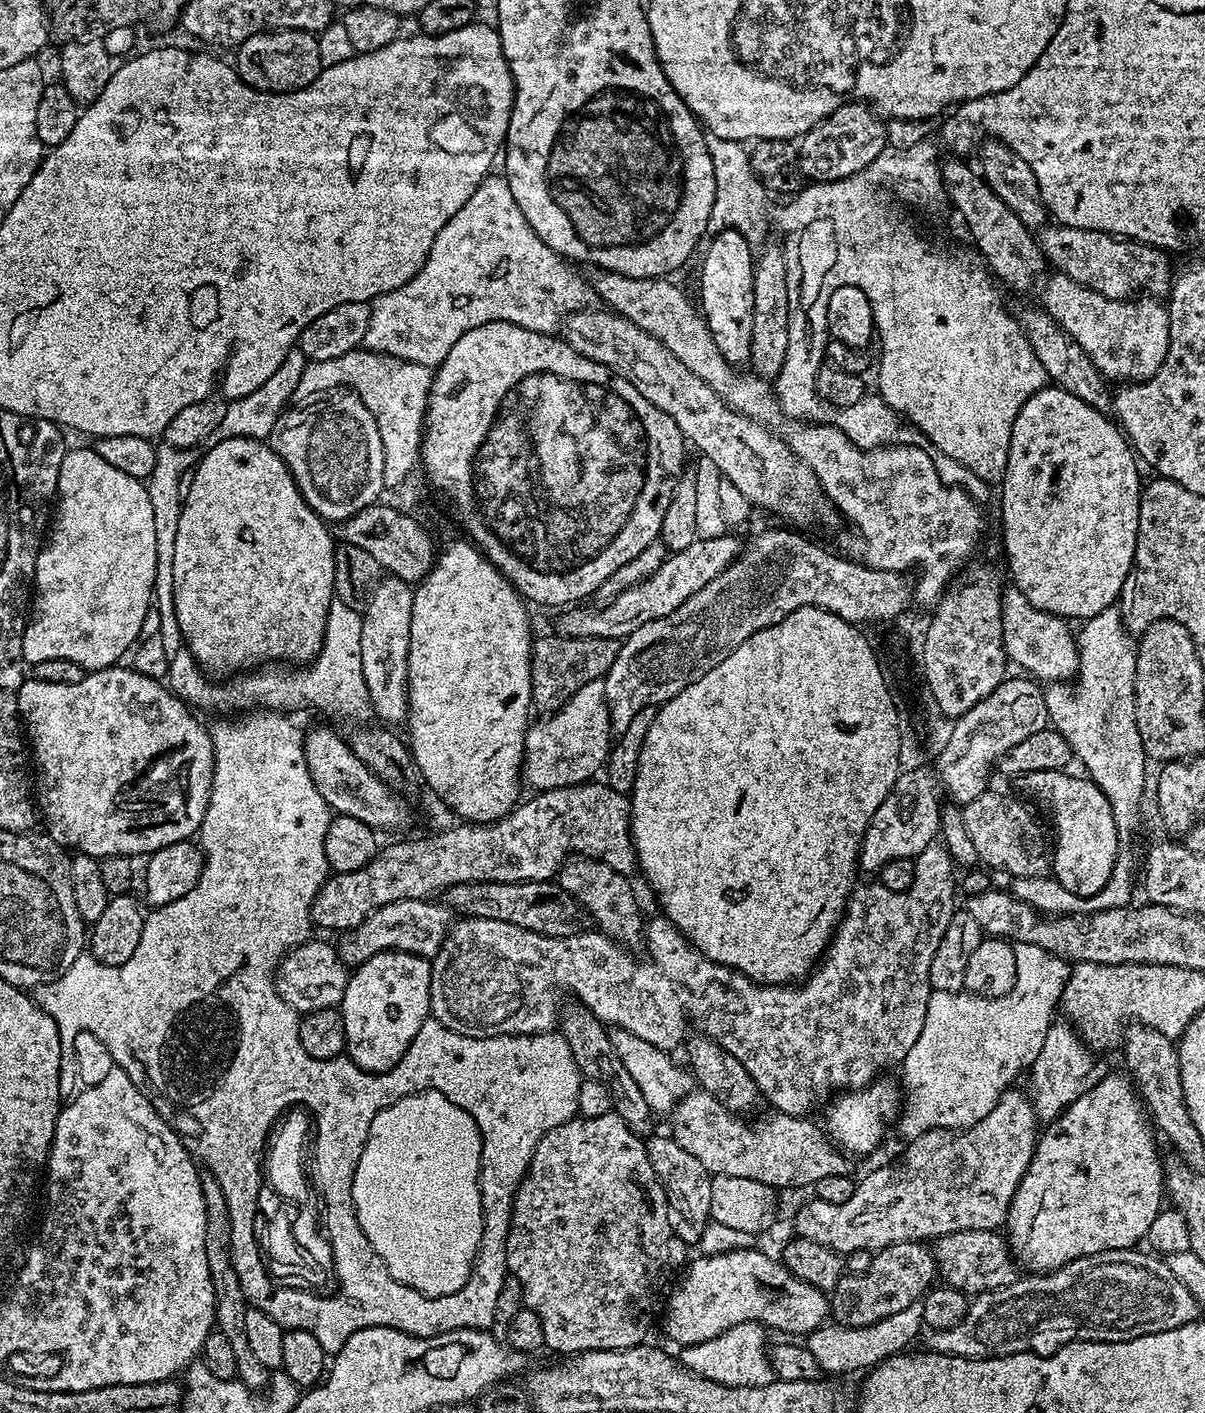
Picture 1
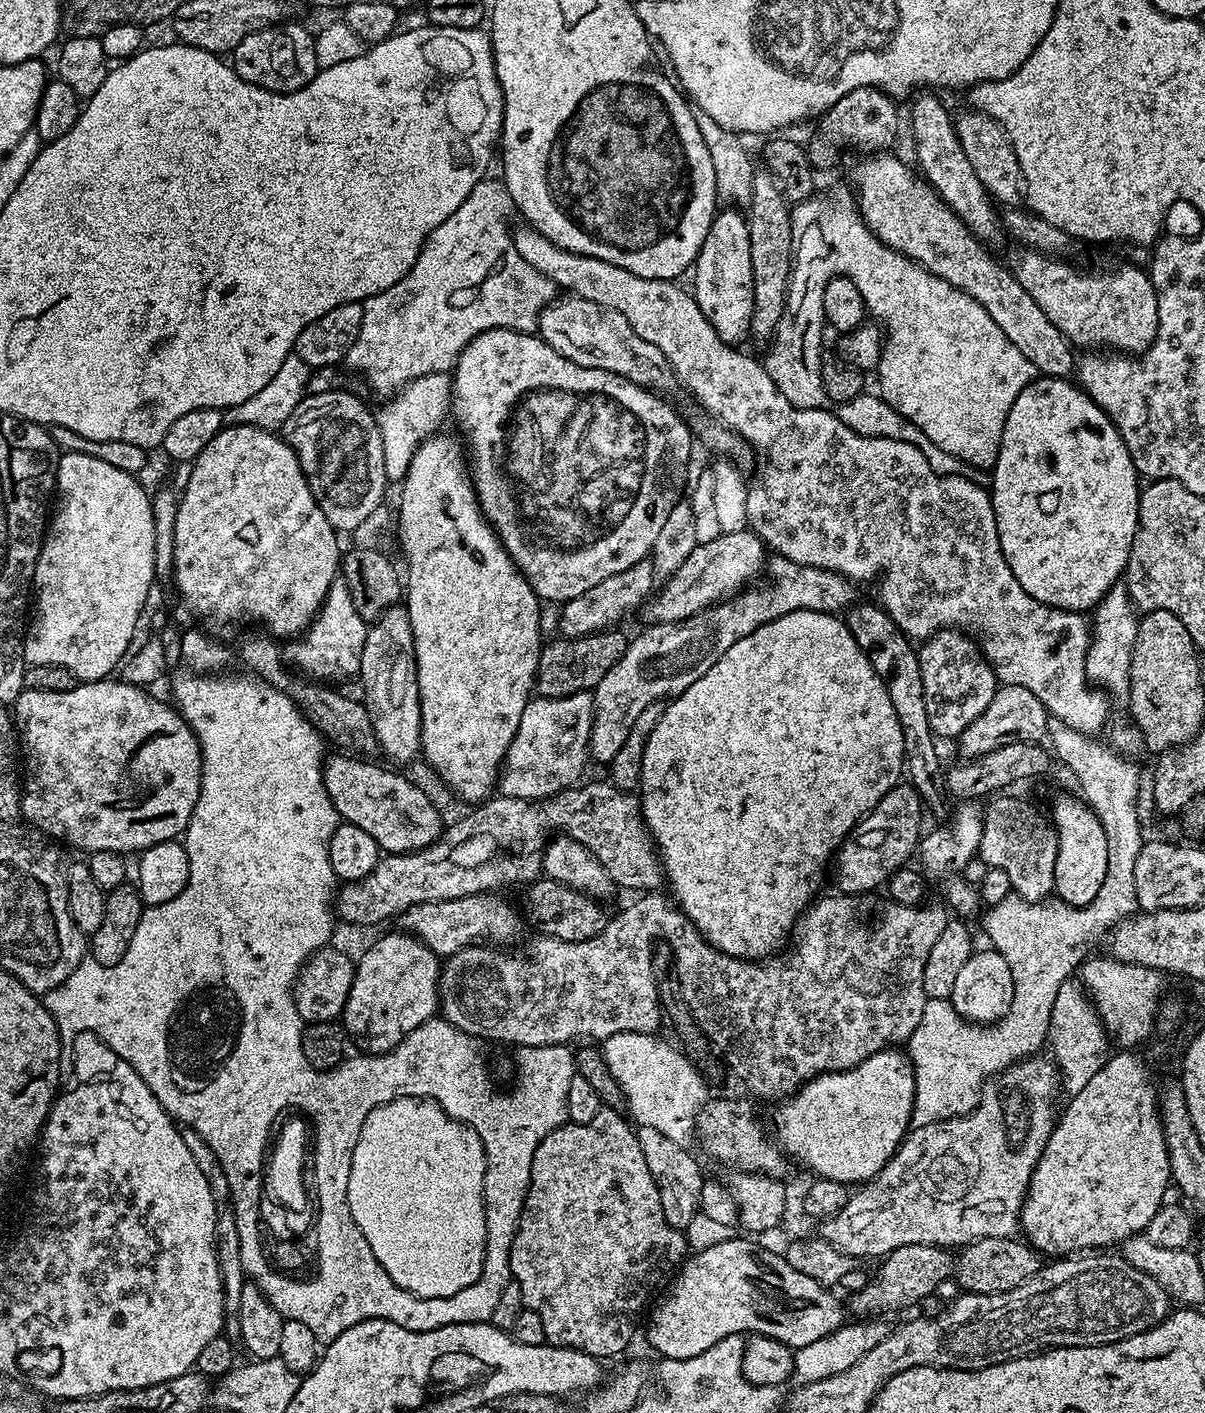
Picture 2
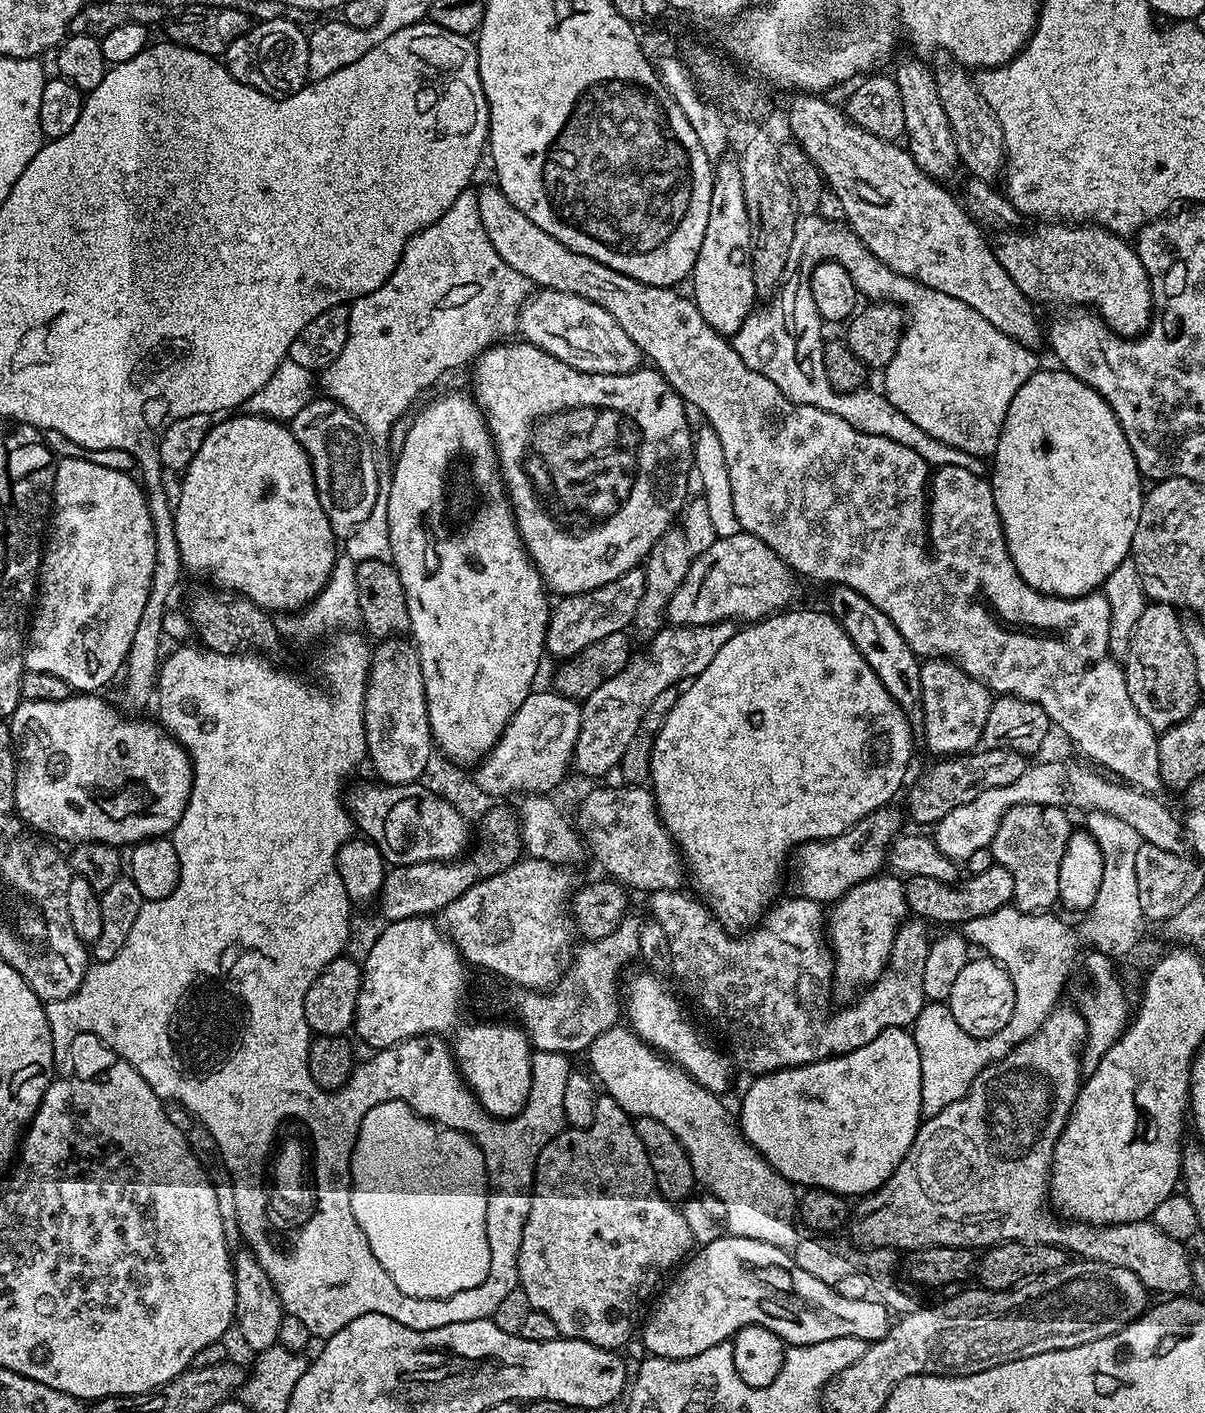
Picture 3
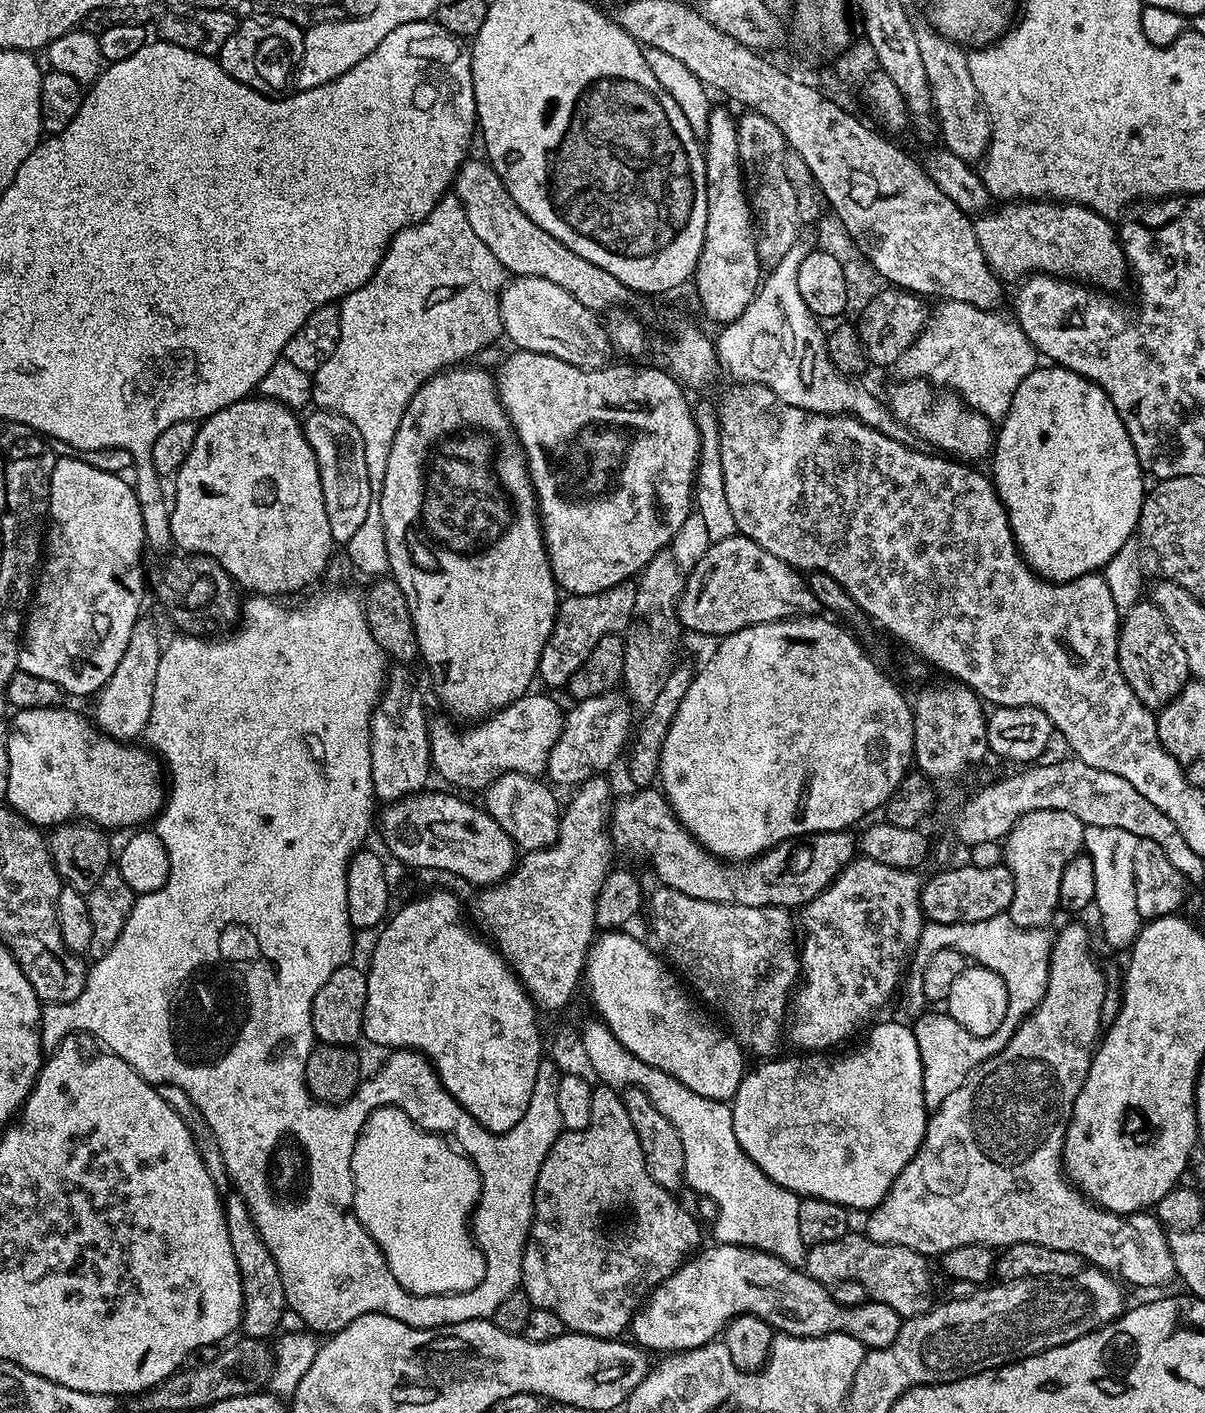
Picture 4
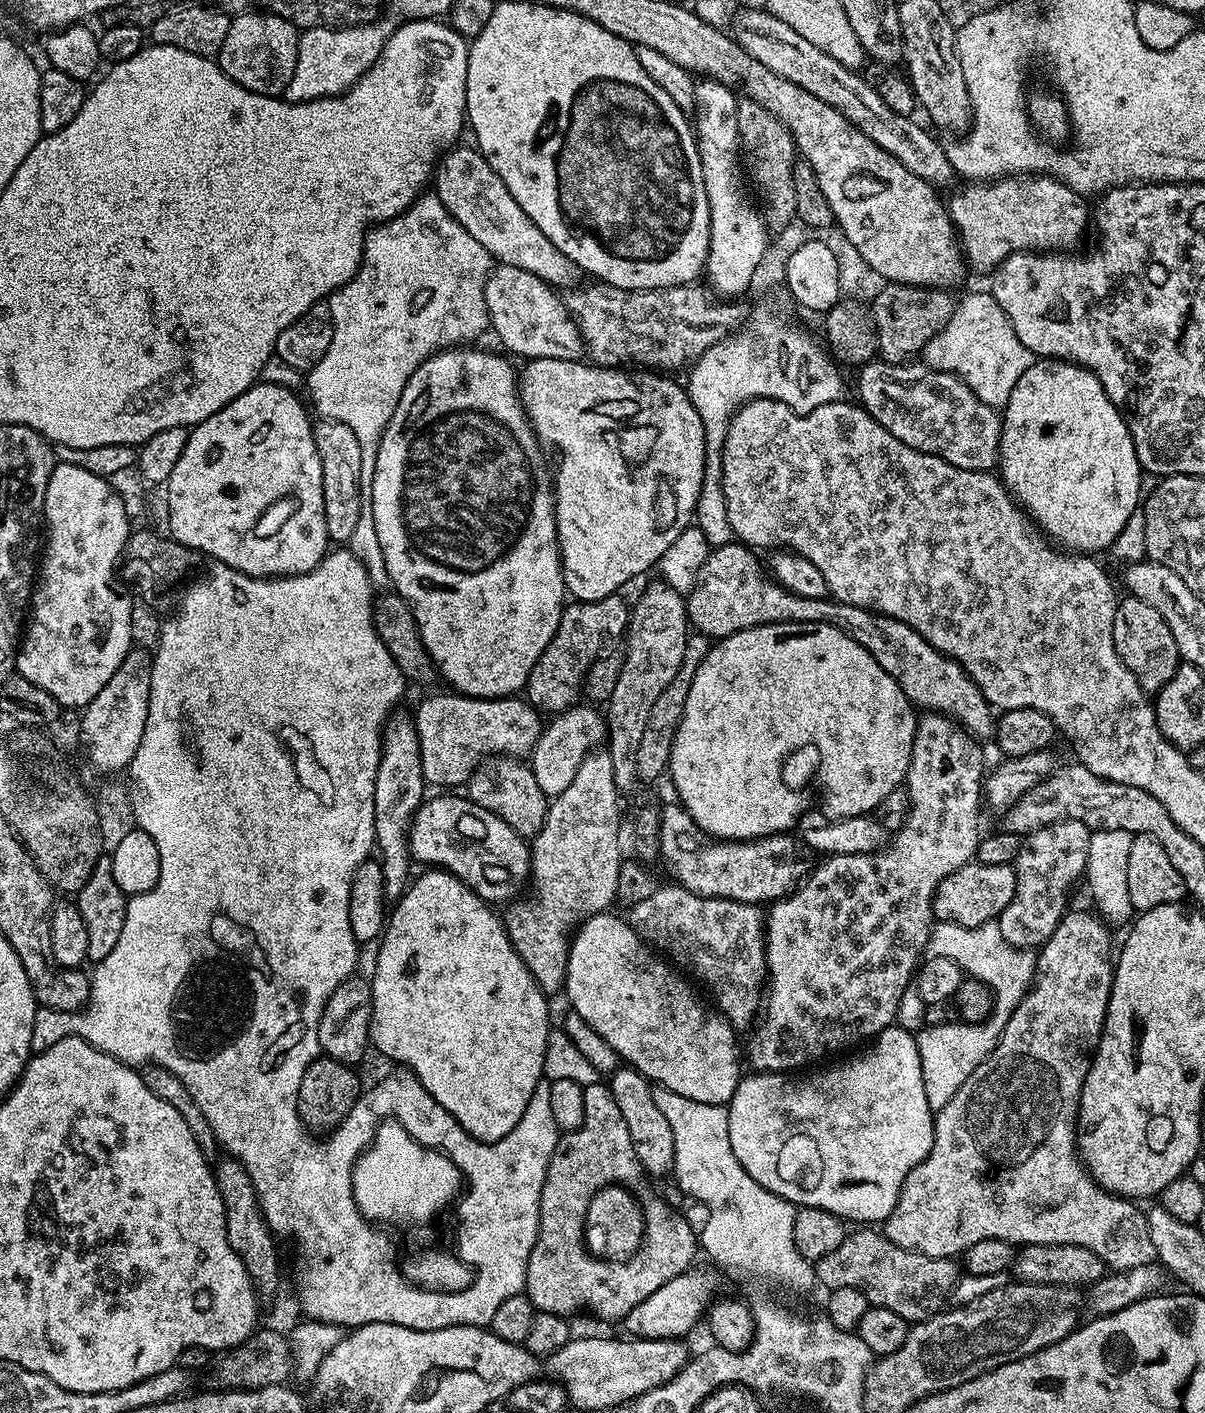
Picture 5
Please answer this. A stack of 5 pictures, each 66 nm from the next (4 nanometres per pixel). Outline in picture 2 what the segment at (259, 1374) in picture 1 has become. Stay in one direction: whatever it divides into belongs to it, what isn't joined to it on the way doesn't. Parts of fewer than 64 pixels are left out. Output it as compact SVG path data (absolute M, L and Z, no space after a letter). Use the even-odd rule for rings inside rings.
M188 1126L182 1131L182 1142L186 1142L186 1150L194 1154L194 1163L198 1170L206 1178L210 1186L210 1194L214 1194L214 1206L216 1207L216 1221L214 1222L214 1242L216 1243L216 1257L218 1258L218 1270L222 1274L222 1286L224 1287L224 1332L229 1337L236 1338L240 1335L238 1322L238 1306L242 1303L242 1286L246 1282L246 1273L242 1266L242 1250L238 1242L238 1222L232 1205L230 1186L226 1182L226 1170L222 1170L222 1162L218 1162L218 1154L210 1150L208 1143L198 1134L196 1129Z

